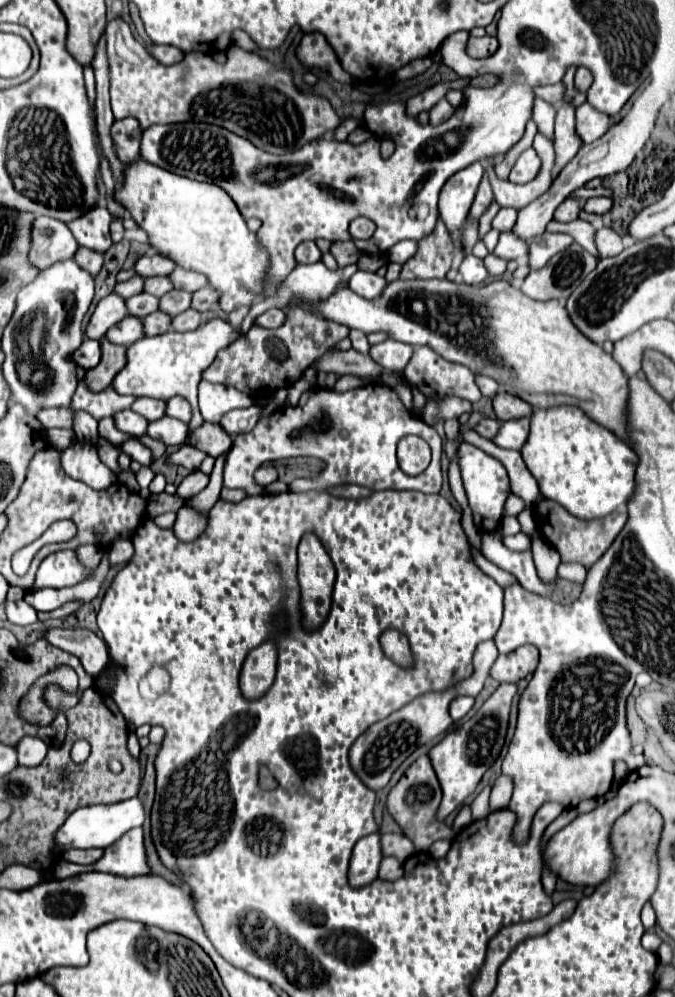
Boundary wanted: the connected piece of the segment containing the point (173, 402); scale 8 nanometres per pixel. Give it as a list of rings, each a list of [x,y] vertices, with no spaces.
[[[175,396],[167,400],[167,416],[173,416],[185,424],[191,422],[191,404],[183,396]]]

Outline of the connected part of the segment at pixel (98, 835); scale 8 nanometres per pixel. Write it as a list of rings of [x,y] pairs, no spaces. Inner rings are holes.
[[[129,798],[129,800],[117,802],[117,804],[77,808],[67,818],[67,822],[61,826],[61,830],[57,832],[57,848],[61,848],[61,852],[65,852],[69,848],[107,848],[109,844],[119,840],[125,832],[129,832],[131,828],[143,826],[143,822],[145,822],[145,810],[143,810],[143,802],[139,798]]]

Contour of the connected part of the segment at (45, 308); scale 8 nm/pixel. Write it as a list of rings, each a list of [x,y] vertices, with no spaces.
[[[73,260],[57,262],[51,268],[41,270],[41,274],[19,292],[15,314],[1,338],[1,348],[5,352],[3,376],[11,388],[13,402],[21,404],[25,412],[29,412],[31,416],[37,416],[39,410],[43,408],[69,406],[71,396],[77,388],[77,364],[73,362],[71,354],[83,342],[83,318],[91,306],[91,300],[93,300],[93,278]]]

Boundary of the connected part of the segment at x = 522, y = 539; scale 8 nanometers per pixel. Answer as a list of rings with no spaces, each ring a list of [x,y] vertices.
[[[523,532],[515,534],[515,536],[507,536],[503,538],[503,544],[509,548],[509,550],[517,550],[517,552],[525,552],[531,548],[531,538],[525,536]]]

